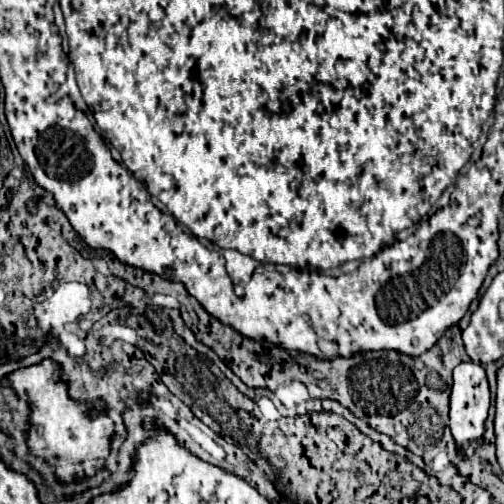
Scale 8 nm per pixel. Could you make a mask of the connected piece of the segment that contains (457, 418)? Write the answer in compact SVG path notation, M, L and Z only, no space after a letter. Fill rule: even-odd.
M473 361L459 363L453 369L453 383L451 383L451 393L449 393L449 429L451 429L459 447L467 439L481 441L489 403L491 403L491 395L489 395L489 385L487 385L487 377L485 377L483 367Z

